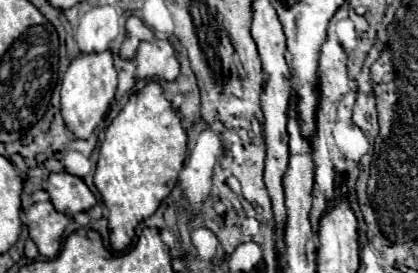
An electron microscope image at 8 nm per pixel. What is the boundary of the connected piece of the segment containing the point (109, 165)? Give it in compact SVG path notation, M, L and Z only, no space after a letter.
M148 83L142 91L134 93L106 129L94 185L110 211L108 227L110 247L114 251L126 251L130 247L136 225L148 219L176 185L186 159L186 139L178 113L172 109L158 83Z

